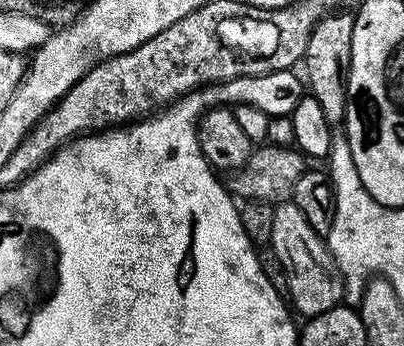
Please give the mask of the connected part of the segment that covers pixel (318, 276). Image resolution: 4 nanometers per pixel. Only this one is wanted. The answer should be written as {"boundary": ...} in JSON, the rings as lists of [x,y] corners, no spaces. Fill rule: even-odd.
{"boundary":[[[290,200],[279,203],[274,209],[270,249],[276,253],[286,272],[286,298],[297,315],[304,314],[305,319],[310,319],[322,312],[330,312],[330,308],[345,301],[344,277],[328,251],[327,241],[310,228],[310,220],[306,220],[306,216],[302,216],[300,209]]]}

